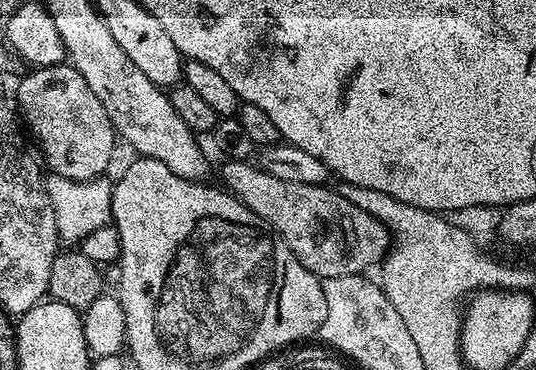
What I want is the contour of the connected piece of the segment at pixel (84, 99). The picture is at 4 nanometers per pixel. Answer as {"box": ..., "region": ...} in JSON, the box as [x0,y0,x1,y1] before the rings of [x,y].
{"box":[16,63,118,180],"region":[[[68,63],[33,68],[28,73],[18,85],[16,105],[27,132],[36,139],[47,158],[49,170],[70,180],[103,176],[118,138],[104,105],[97,100],[84,77]]]}

